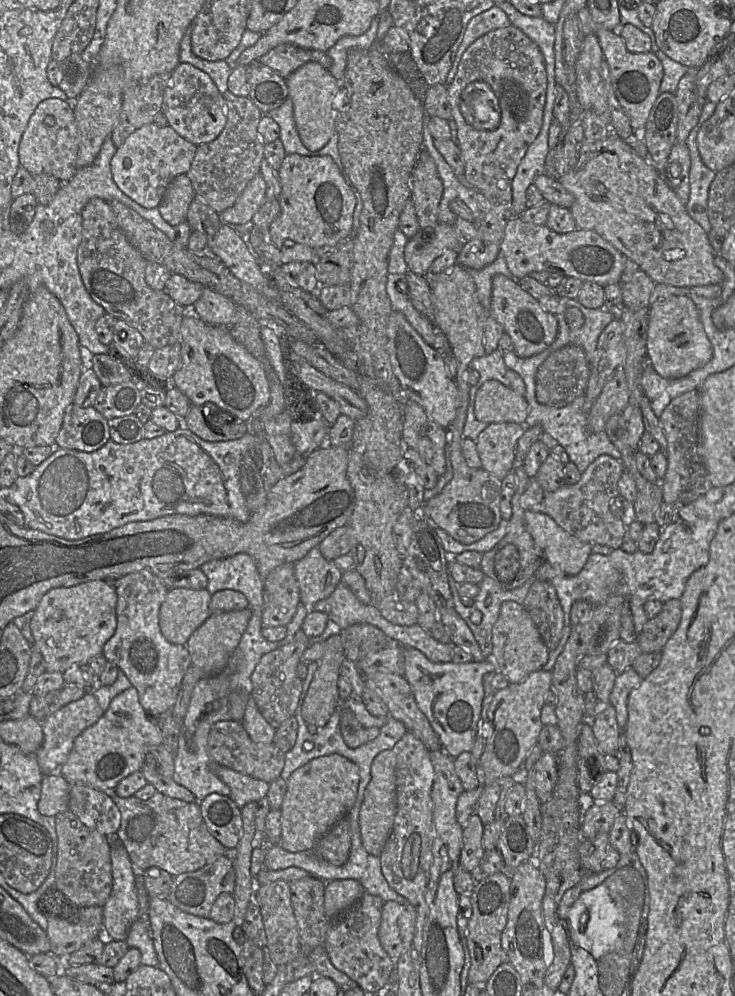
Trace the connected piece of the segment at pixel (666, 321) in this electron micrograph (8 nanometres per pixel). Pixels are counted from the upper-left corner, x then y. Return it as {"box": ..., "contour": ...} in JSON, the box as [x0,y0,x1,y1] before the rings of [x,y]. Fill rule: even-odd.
{"box":[647,296,713,379],"contour":[[[671,296],[650,306],[647,329],[647,361],[661,377],[678,379],[703,367],[712,358],[713,349],[700,319],[696,304],[688,296]]]}

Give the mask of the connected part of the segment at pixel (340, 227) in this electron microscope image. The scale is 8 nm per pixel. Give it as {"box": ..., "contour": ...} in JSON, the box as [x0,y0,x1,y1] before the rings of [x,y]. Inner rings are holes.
{"box":[268,154,356,248],"contour":[[[286,154],[277,174],[281,185],[280,212],[268,228],[268,241],[281,244],[292,240],[320,248],[338,247],[345,240],[352,239],[356,198],[330,156]]]}

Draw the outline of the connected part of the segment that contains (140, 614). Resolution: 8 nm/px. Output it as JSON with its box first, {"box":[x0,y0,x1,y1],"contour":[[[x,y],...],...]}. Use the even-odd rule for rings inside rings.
{"box":[102,571,192,718],"contour":[[[139,571],[119,577],[112,583],[117,594],[117,626],[114,635],[104,644],[102,655],[126,675],[132,687],[137,690],[143,709],[152,718],[157,718],[173,708],[183,677],[192,664],[191,656],[186,645],[170,643],[161,633],[159,611],[169,591],[162,579],[151,571]]]}

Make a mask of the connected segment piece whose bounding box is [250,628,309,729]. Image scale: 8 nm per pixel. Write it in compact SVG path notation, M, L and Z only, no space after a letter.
M300 628L290 643L264 654L251 676L250 696L255 700L265 720L275 729L295 714L303 688L303 680L297 674L297 666L308 646L309 637Z

